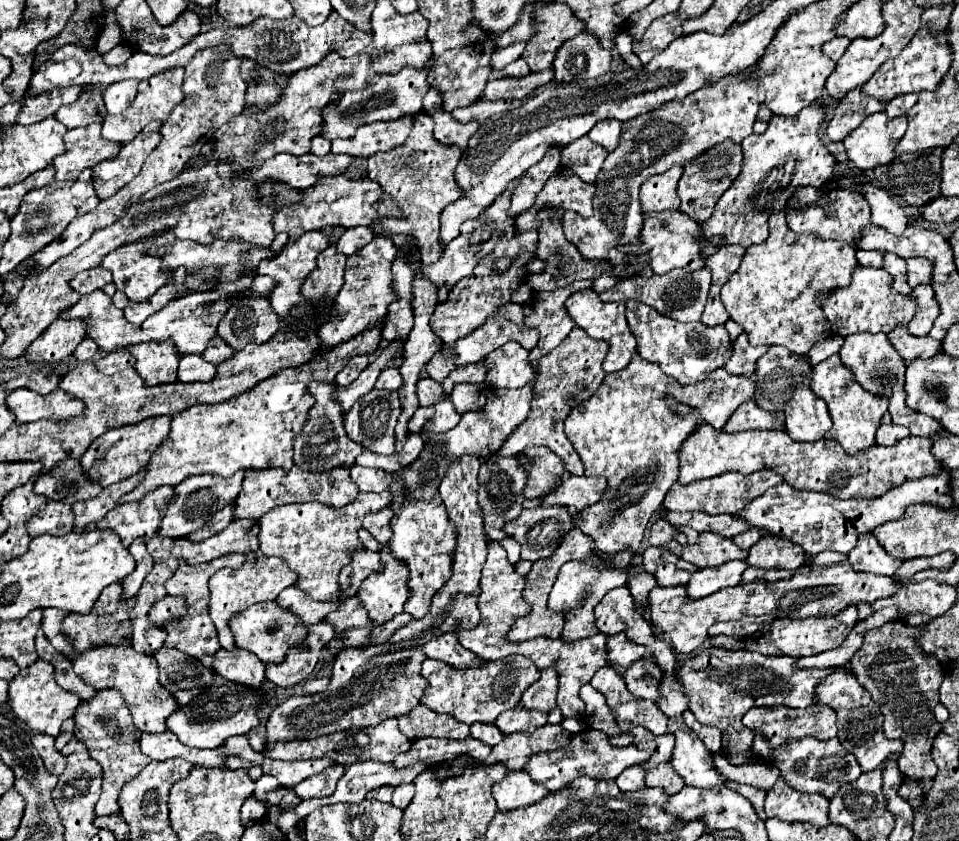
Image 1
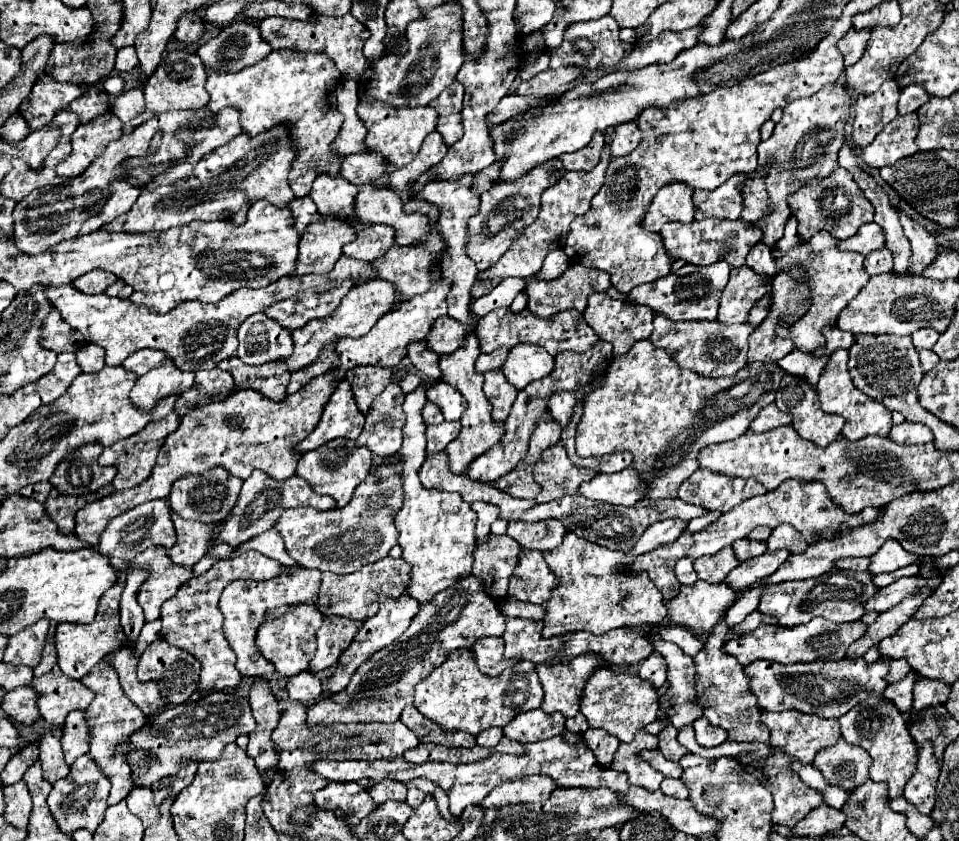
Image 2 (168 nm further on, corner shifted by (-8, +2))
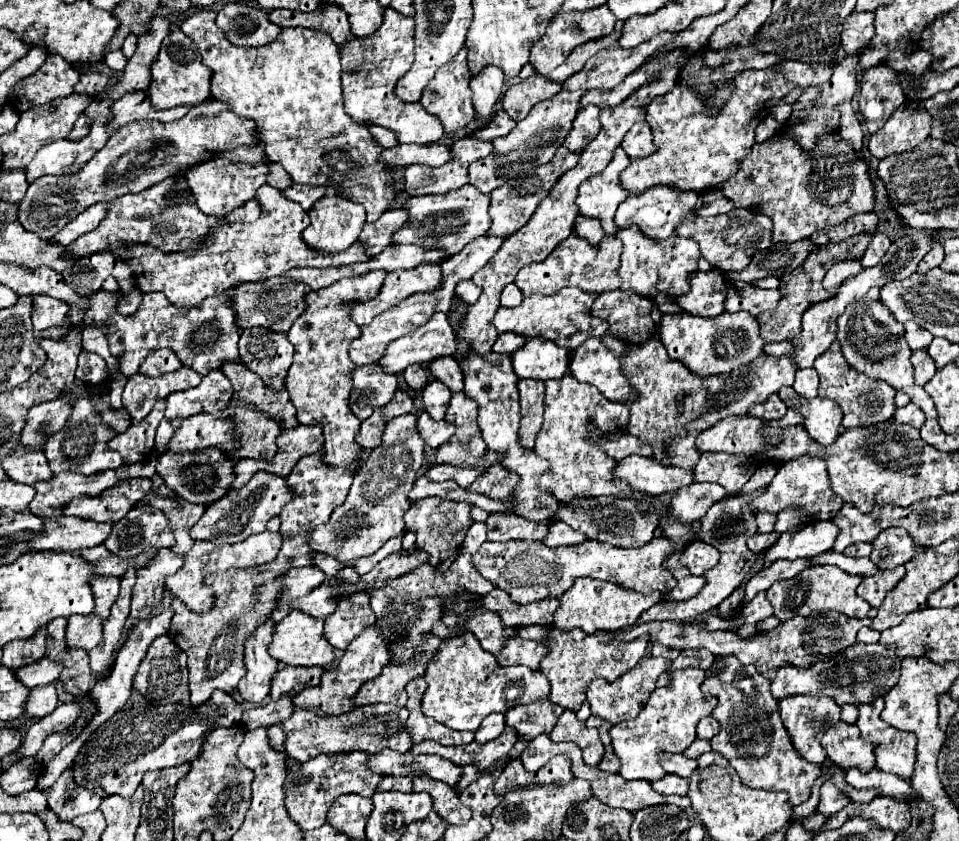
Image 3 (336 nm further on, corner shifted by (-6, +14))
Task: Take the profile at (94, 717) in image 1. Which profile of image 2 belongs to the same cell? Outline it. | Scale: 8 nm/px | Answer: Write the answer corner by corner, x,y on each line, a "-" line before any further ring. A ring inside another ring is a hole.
101,661
87,677
81,677
81,683
89,687
95,693
95,699
87,707
87,723
91,729
91,759
101,767
101,771
107,775
111,781
111,793
109,793
109,805
115,805
127,797
127,793
133,789
131,783
131,767
125,761
123,755
123,745
127,747
127,739
133,731
137,731
147,719
139,707
135,707
125,695
119,685
115,669
111,669
111,661

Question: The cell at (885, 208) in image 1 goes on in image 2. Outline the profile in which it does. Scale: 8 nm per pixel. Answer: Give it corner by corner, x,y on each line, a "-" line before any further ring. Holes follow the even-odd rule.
899,213
901,225
905,229
905,235
911,243
911,269
907,269
907,275
921,275
931,261
939,255
939,245
933,235
929,235
921,225
911,221
907,215

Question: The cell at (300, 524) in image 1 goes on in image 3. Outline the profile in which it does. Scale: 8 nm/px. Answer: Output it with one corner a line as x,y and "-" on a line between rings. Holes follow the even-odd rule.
413,413
389,421
383,443
371,451
367,461
361,463
345,503
331,513
327,523
311,529
307,537
309,547
347,563
363,555
373,555
387,539
401,535
403,513
411,505
407,495
413,489
413,481
423,463
423,447
425,443
417,433
417,417

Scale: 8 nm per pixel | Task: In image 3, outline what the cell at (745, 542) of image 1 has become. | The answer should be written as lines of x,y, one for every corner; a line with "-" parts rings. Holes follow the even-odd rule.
757,513
757,515
755,515
755,521
757,521
759,533
769,533
769,531
773,531
775,515
769,515
769,513

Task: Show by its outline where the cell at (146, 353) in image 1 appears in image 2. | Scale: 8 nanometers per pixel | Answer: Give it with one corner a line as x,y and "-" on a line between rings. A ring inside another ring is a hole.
167,359
161,367
137,379
131,389
131,403
137,409
151,409
159,397
169,397
171,393
183,393
193,385
193,373
175,369
175,363

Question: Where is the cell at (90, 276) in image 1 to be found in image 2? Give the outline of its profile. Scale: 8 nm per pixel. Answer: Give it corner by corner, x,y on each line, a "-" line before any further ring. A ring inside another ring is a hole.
93,269
93,271
85,273
83,277
75,279
73,287
81,293
103,293
115,281
117,281
117,277
113,273
107,273
103,269

